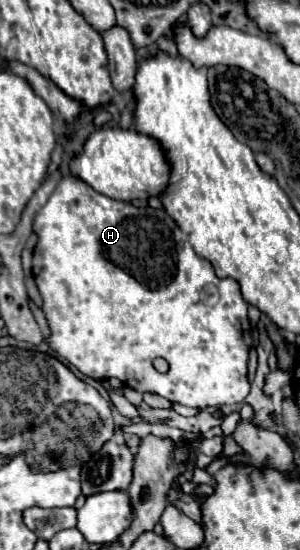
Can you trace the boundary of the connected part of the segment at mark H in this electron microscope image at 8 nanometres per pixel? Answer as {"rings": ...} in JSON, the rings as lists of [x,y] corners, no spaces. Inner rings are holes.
{"rings":[[[69,174],[63,176],[55,192],[49,196],[47,204],[37,212],[33,230],[39,236],[39,242],[33,252],[33,278],[37,280],[37,288],[43,298],[43,314],[47,318],[47,324],[51,328],[51,336],[45,340],[61,358],[65,358],[71,366],[75,366],[81,374],[105,380],[105,378],[119,378],[123,384],[127,384],[133,390],[139,392],[153,392],[159,394],[171,402],[193,406],[193,408],[207,408],[207,406],[223,406],[223,404],[237,404],[243,402],[249,394],[249,382],[247,382],[247,358],[251,348],[251,332],[247,322],[247,302],[241,296],[239,284],[231,278],[219,280],[213,272],[213,266],[209,260],[203,260],[193,250],[189,238],[185,232],[179,230],[175,220],[167,216],[165,210],[155,208],[135,208],[129,202],[119,202],[113,198],[107,198],[99,192],[95,192],[87,182],[79,180],[77,176]],[[155,358],[165,358],[169,362],[169,372],[159,374],[153,368]]]}

